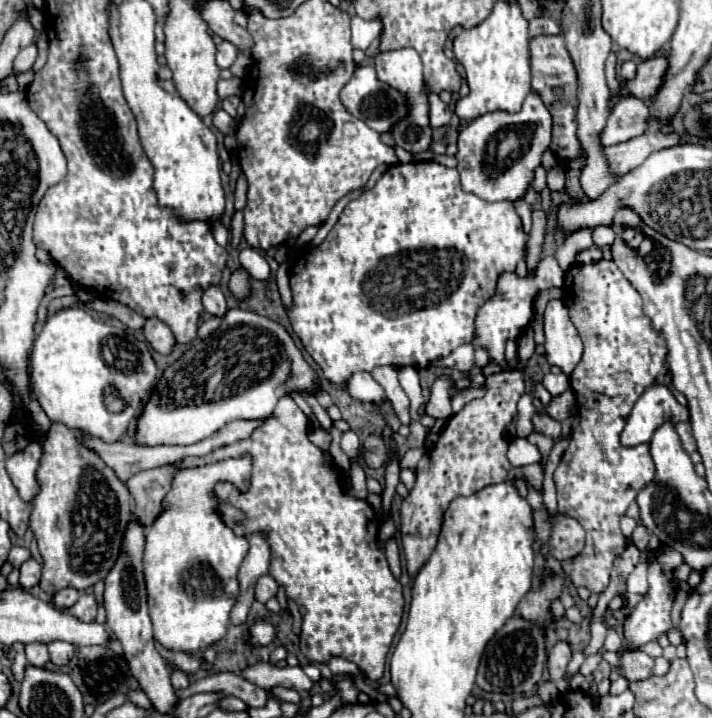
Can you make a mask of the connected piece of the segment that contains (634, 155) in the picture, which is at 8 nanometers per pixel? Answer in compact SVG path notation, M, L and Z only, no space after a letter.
M647 130L645 134L629 140L629 142L603 148L603 154L609 164L611 174L623 176L623 174L631 172L633 168L637 168L649 154L675 146L679 142L681 142L681 138L677 134L663 134L657 130Z

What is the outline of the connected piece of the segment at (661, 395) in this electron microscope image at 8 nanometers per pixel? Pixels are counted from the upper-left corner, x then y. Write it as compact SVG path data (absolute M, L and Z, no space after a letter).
M655 382L635 402L635 408L621 434L621 442L623 446L637 446L649 442L653 432L661 424L683 420L689 420L687 408L675 400L673 392L665 384Z

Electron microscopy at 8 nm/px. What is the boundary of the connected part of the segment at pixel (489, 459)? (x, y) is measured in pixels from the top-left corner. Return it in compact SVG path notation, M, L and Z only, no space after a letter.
M505 370L499 374L493 374L487 378L487 392L483 398L475 398L469 404L465 404L465 408L457 414L453 414L447 424L443 426L437 442L433 444L433 448L429 448L423 458L417 464L415 470L415 486L409 492L409 496L403 500L401 504L401 544L403 544L403 552L407 558L407 572L411 578L415 578L415 574L421 570L421 566L429 560L431 552L437 546L437 538L441 532L441 524L443 524L443 514L449 508L451 500L457 496L471 496L475 492L479 492L485 486L491 484L499 484L499 482L509 482L517 488L517 492L527 498L527 484L521 478L509 478L509 470L513 468L511 462L507 460L507 448L509 448L509 436L507 436L507 424L515 418L517 414L517 400L519 396L525 392L525 372L517 372L517 370Z

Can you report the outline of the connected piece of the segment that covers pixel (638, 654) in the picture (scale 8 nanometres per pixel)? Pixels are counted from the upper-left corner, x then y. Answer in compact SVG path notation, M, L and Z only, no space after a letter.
M633 648L621 652L621 670L629 682L649 678L651 668L653 668L653 658L649 658L645 652Z

